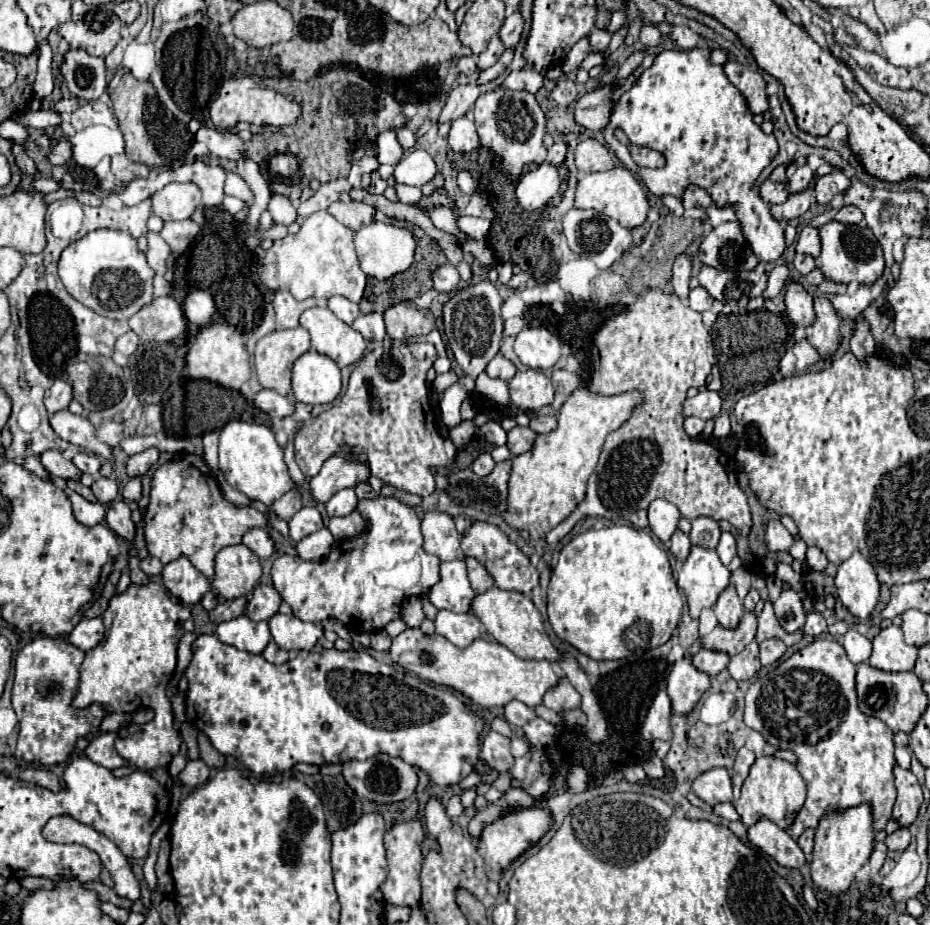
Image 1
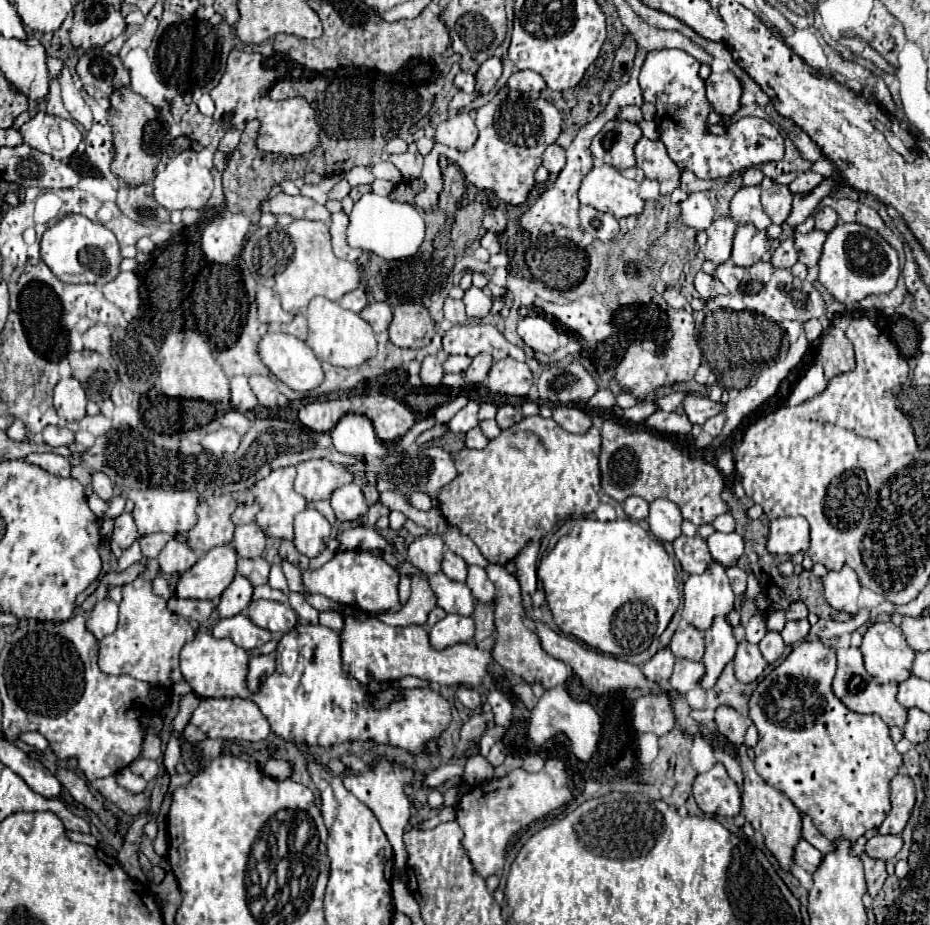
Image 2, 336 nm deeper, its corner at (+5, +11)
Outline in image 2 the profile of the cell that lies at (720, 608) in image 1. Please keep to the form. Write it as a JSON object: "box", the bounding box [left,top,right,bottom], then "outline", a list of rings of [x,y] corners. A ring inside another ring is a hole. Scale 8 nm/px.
{"box":[701,616,737,688],"outline":[[[717,616],[709,630],[703,632],[705,636],[705,676],[701,680],[703,688],[711,688],[717,678],[721,676],[725,664],[729,664],[737,650],[737,640],[733,636],[733,626],[725,616]]]}

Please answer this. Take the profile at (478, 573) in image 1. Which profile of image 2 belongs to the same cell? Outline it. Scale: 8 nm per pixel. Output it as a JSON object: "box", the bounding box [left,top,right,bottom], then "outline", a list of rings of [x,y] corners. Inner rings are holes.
{"box":[443,550,467,582],"outline":[[[445,550],[445,556],[443,556],[443,572],[451,580],[465,582],[465,578],[467,578],[467,562],[461,556],[453,554],[451,550]]]}

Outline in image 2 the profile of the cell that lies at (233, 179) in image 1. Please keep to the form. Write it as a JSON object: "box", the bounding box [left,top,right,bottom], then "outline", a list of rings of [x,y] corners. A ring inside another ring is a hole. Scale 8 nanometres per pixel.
{"box":[153,150,213,210],"outline":[[[185,150],[177,154],[153,180],[155,184],[155,200],[167,208],[167,210],[185,210],[193,208],[199,210],[207,204],[211,192],[213,192],[213,174],[209,168],[201,166],[197,162],[197,154],[193,150]]]}

